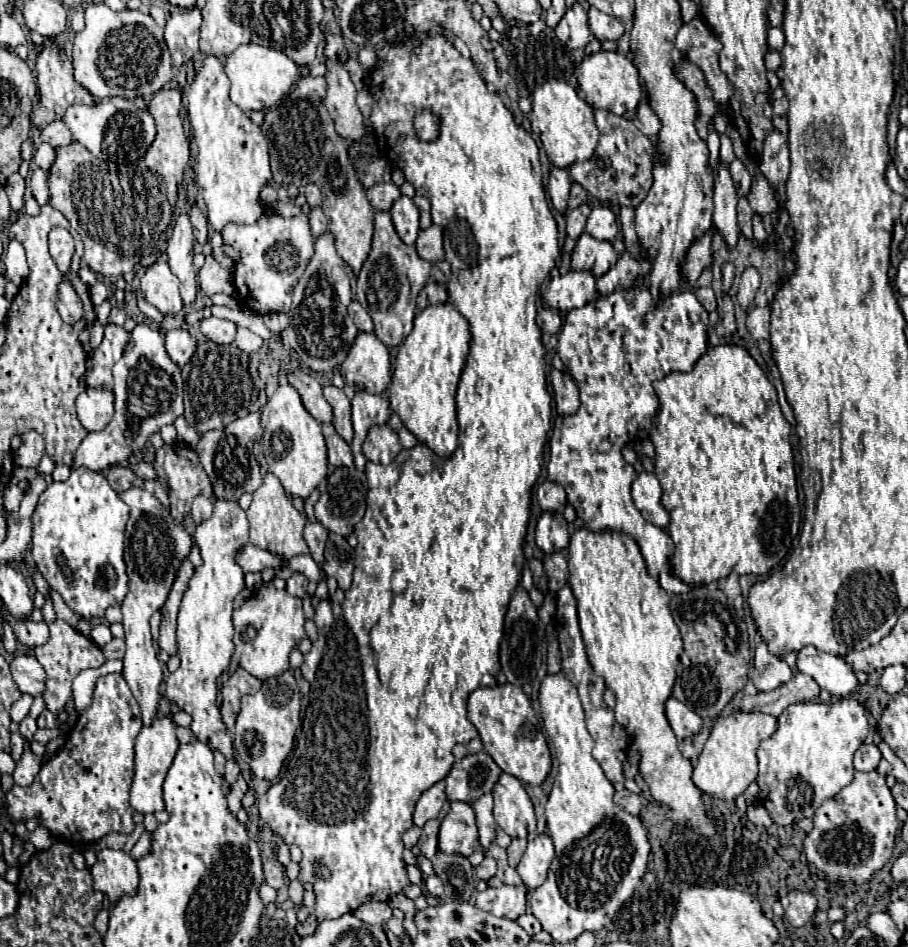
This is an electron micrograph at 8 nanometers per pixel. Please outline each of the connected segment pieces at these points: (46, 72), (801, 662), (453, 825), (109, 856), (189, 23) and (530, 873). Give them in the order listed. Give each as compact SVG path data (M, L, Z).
M44 40L44 52L38 54L38 62L36 62L36 70L38 70L38 90L40 90L40 102L34 108L32 114L32 122L36 124L38 130L46 128L46 124L50 124L52 120L60 120L64 118L64 112L68 106L83 102L87 105L95 104L95 100L76 80L72 74L72 62L66 58L64 50L58 50L56 46L52 46L48 40Z
M806 646L798 652L796 666L802 674L812 676L816 684L828 690L832 696L846 698L856 694L860 688L856 672L844 658L818 652L814 646Z
M452 802L450 812L440 824L438 848L446 854L456 852L462 856L470 856L472 852L480 850L478 826L476 826L474 810L470 804Z
M100 850L90 874L94 878L94 890L106 894L112 904L122 896L134 896L138 890L136 862L122 850Z
M194 8L190 12L172 14L164 26L164 40L170 50L172 67L184 66L184 72L179 76L179 86L183 88L180 91L182 94L195 74L192 58L194 54L198 54L200 22L202 22L200 10Z
M538 834L528 840L528 848L516 866L522 882L528 890L538 888L546 880L548 866L554 858L554 844L548 834Z

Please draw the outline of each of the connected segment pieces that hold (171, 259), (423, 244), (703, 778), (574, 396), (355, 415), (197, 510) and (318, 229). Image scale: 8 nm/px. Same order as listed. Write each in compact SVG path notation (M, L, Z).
M178 214L172 230L172 238L168 240L168 264L172 272L180 280L180 292L184 304L194 302L196 296L196 268L192 266L194 236L188 214Z
M432 224L430 228L422 230L416 240L418 254L428 262L444 260L444 248L442 248L442 226Z
M738 712L728 718L718 718L694 766L692 782L696 784L696 788L722 802L736 800L756 780L758 776L756 750L762 740L774 734L774 730L776 730L776 718L760 712L754 712L754 714Z
M552 370L552 388L554 388L554 400L560 414L574 414L580 406L578 388L572 382L572 378L562 370Z
M356 392L352 398L352 424L354 437L350 444L354 464L357 469L364 470L367 459L362 452L362 444L366 438L366 432L374 424L385 424L390 418L390 406L388 400L382 396L372 396L368 392Z
M196 496L194 502L192 502L192 516L196 522L202 522L206 518L210 518L212 514L212 500L206 498L206 496Z
M316 206L316 208L310 208L310 210L308 210L308 218L310 218L310 230L312 230L314 236L326 232L328 220L326 220L322 208L318 208L318 206Z

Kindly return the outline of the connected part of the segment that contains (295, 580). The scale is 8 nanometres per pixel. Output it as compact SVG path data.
M294 572L292 578L286 580L286 592L290 592L290 596L304 598L306 596L306 586L308 586L308 578L304 574L298 574L298 572Z

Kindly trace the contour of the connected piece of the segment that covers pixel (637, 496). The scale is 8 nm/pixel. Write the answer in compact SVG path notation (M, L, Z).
M642 472L638 474L638 478L632 482L632 498L636 508L640 510L640 514L652 522L654 526L666 528L668 526L668 512L662 508L660 504L660 496L662 496L662 488L660 482L656 480L654 474Z

